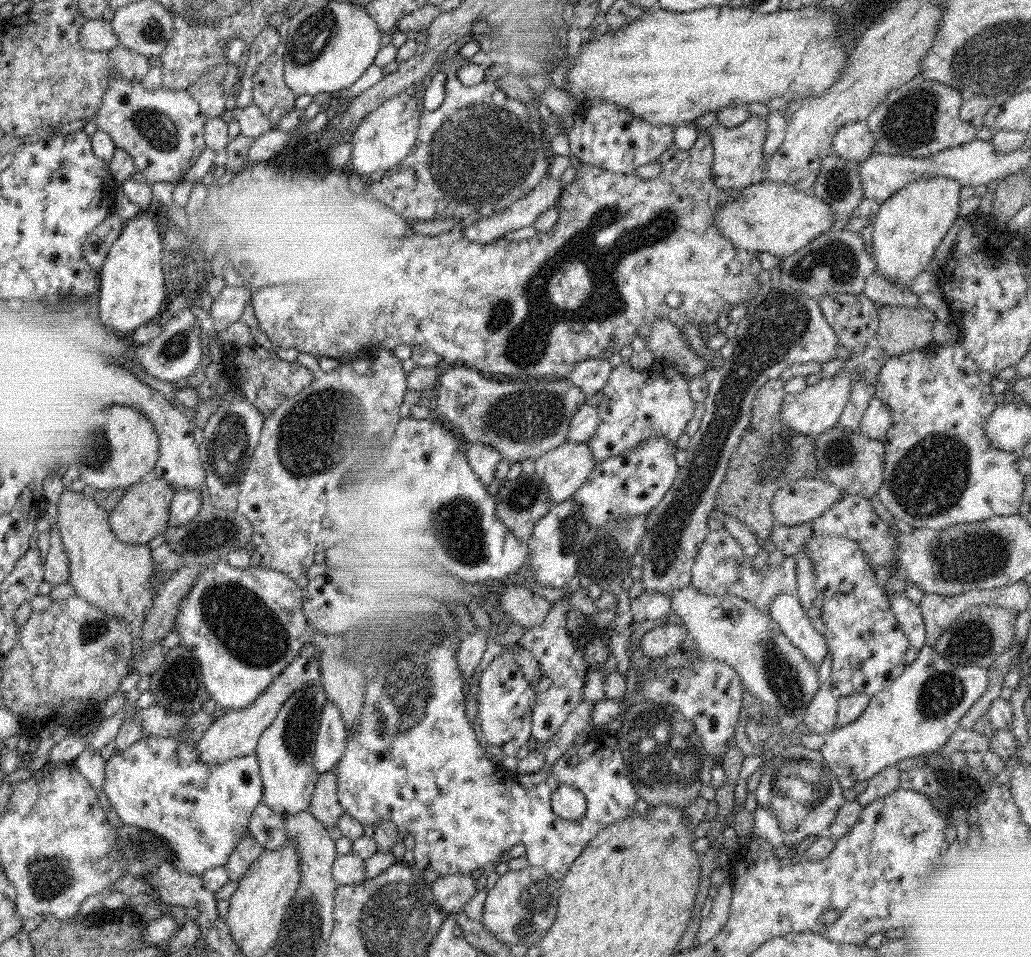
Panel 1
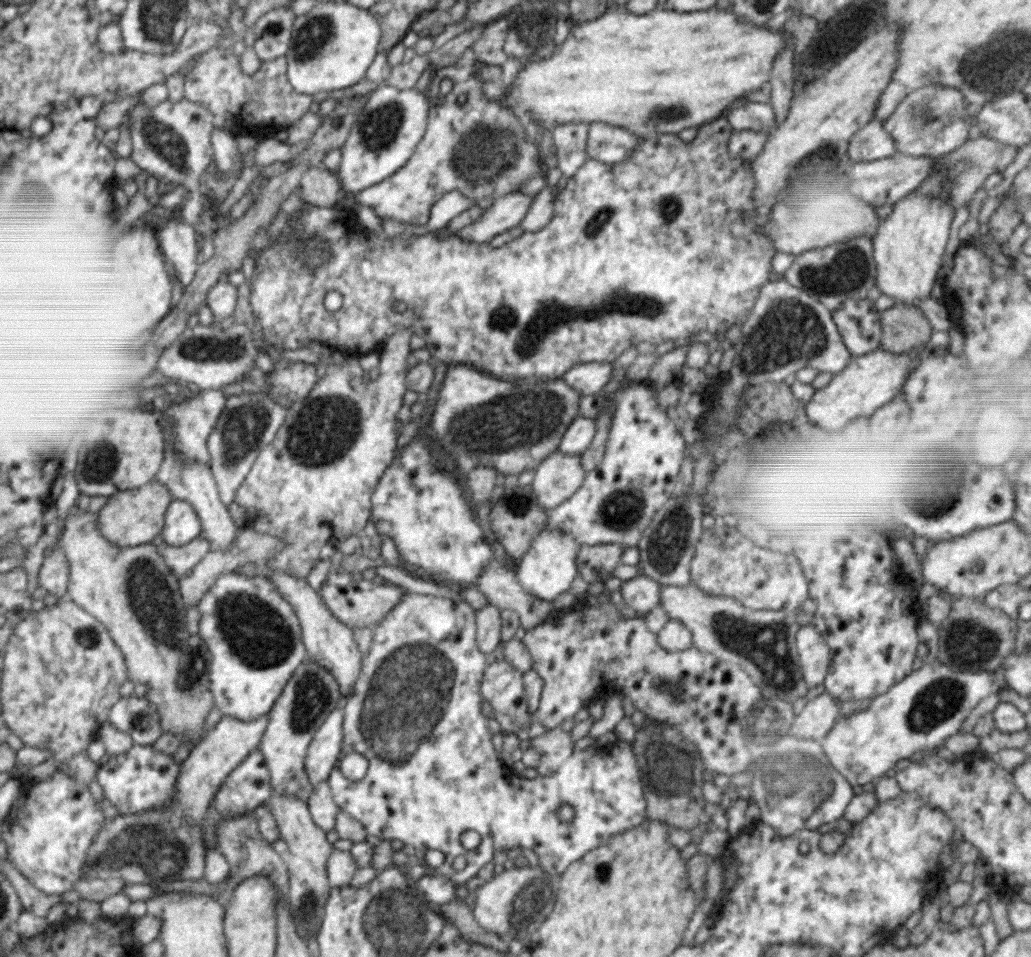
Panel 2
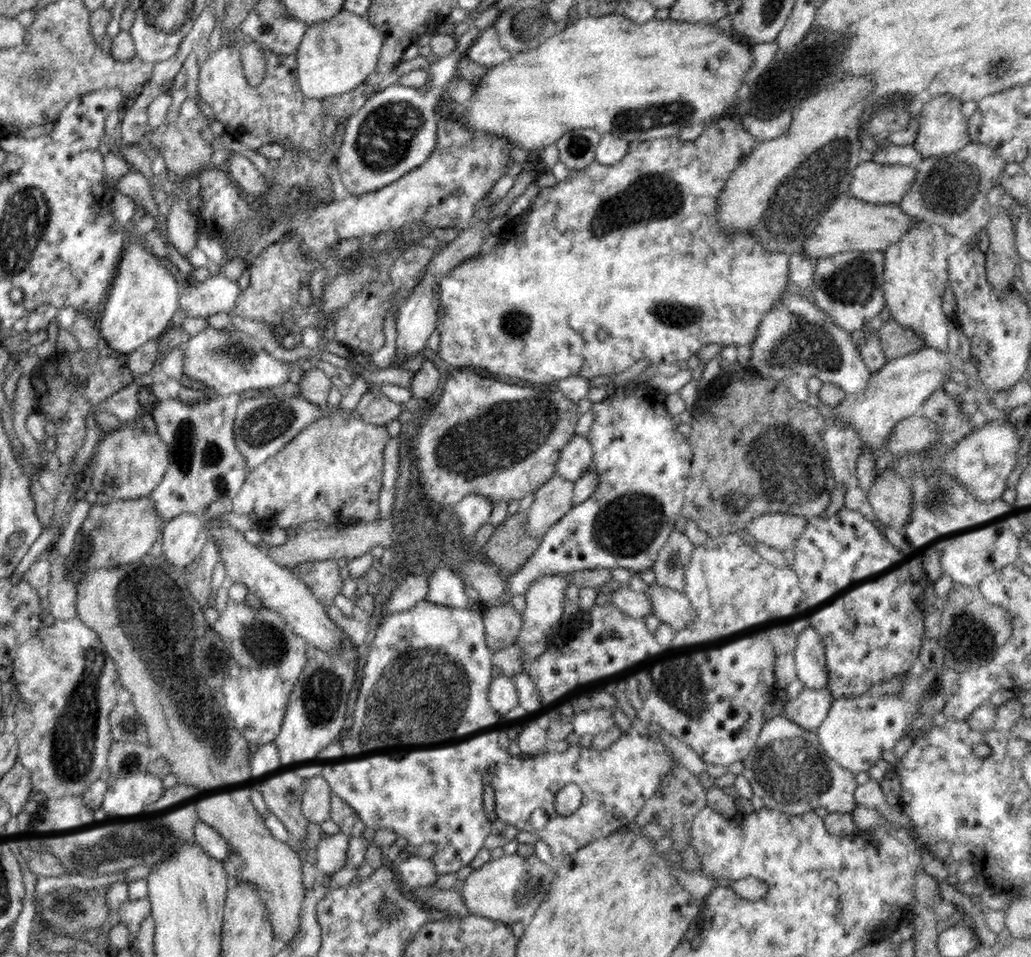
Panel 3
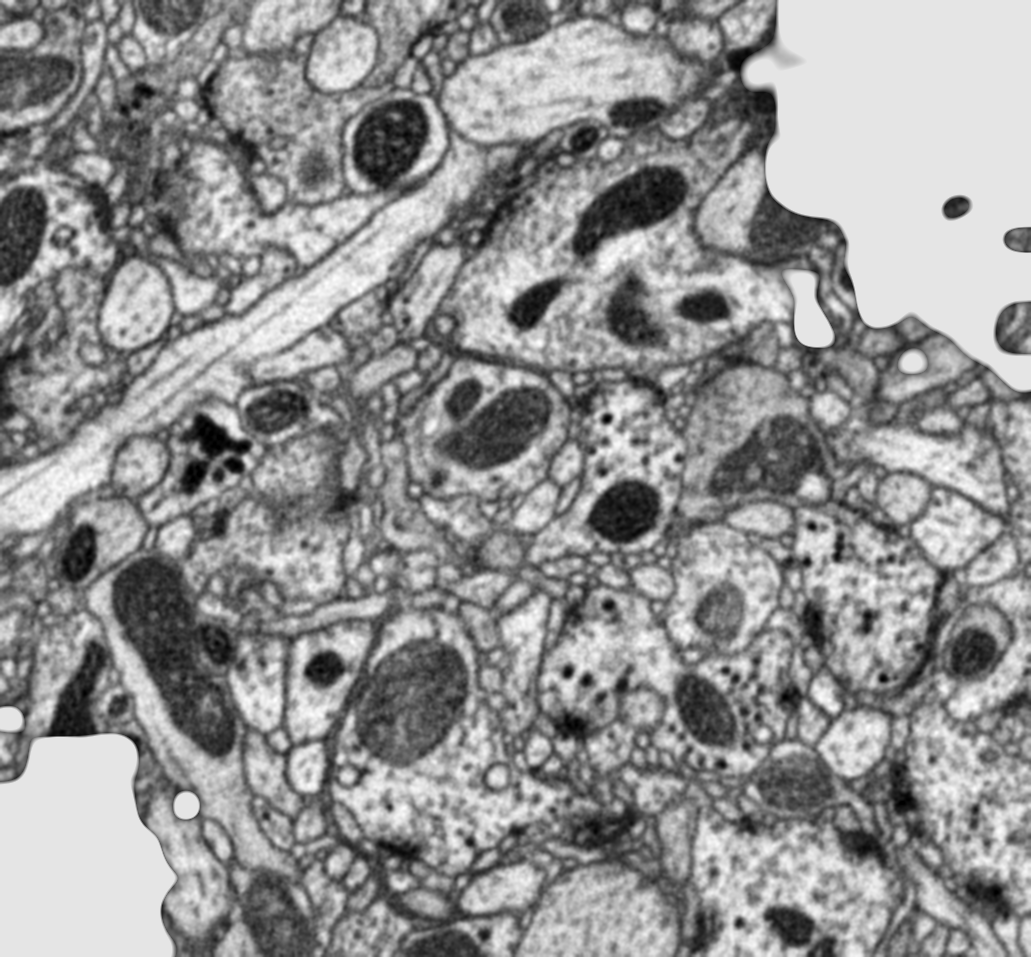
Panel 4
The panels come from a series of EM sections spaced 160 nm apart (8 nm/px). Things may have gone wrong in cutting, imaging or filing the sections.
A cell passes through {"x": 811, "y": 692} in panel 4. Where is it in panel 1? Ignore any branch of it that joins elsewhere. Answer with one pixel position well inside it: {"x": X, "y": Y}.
{"x": 786, "y": 610}

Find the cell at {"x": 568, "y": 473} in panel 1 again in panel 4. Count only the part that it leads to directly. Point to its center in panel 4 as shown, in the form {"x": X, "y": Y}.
{"x": 538, "y": 508}

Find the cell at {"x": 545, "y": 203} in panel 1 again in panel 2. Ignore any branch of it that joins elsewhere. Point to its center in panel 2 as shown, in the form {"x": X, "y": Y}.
{"x": 508, "y": 212}

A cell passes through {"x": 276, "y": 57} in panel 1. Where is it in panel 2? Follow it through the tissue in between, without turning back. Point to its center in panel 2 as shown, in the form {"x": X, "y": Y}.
{"x": 261, "y": 104}

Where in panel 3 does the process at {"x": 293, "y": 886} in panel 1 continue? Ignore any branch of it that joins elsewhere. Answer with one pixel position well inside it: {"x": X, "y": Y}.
{"x": 247, "y": 939}

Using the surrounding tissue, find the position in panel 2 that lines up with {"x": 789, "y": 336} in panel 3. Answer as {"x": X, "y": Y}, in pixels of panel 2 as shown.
{"x": 787, "y": 329}

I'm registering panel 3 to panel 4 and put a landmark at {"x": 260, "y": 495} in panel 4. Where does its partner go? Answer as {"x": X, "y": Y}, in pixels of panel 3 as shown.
{"x": 263, "y": 503}

